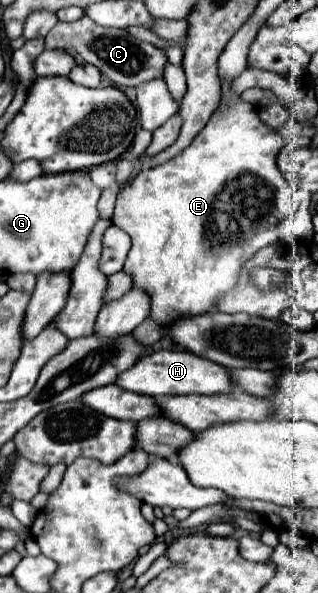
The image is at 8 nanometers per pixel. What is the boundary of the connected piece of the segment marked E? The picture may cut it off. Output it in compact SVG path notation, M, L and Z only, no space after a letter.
M221 81L221 107L193 143L159 167L141 169L137 177L119 191L111 221L131 237L131 249L123 269L133 275L135 287L151 295L149 317L159 325L165 327L179 315L213 311L217 297L235 287L243 263L279 237L279 233L265 231L273 229L293 211L295 187L287 183L277 165L279 149L283 147L283 137L259 119L255 105L237 97L231 83Z

